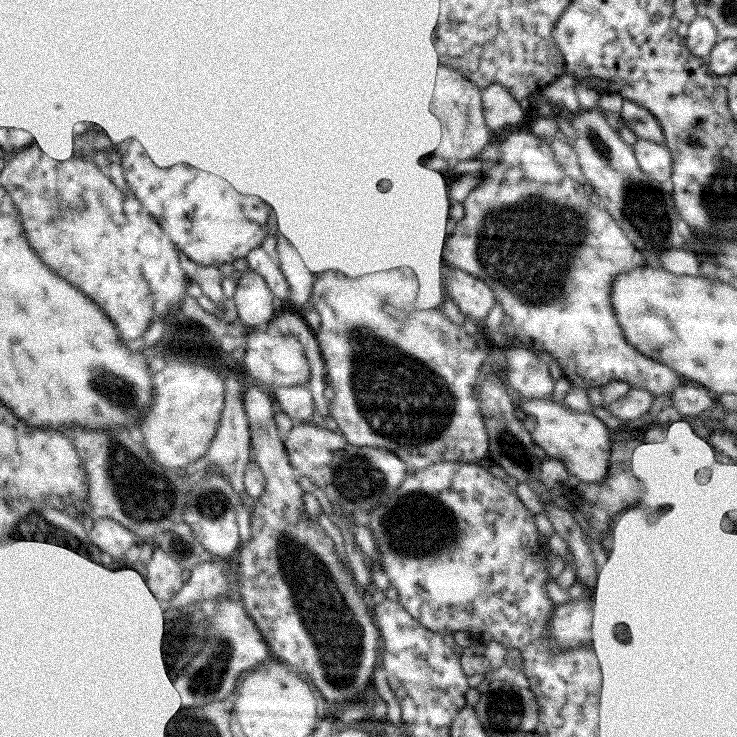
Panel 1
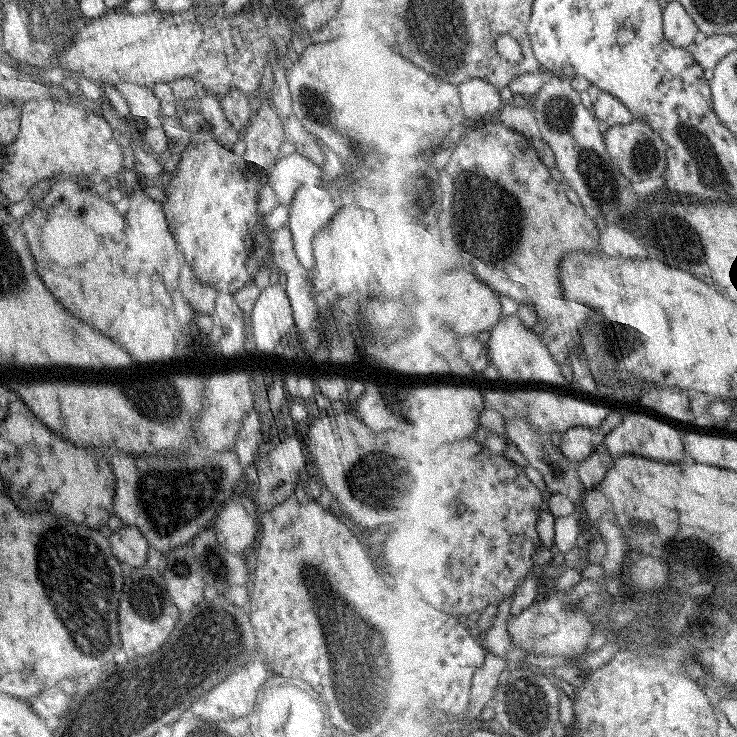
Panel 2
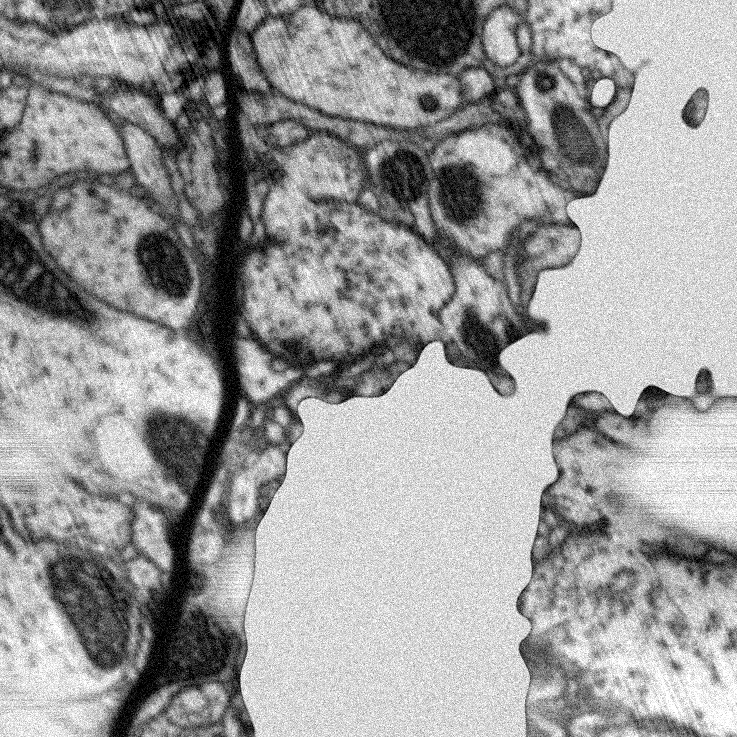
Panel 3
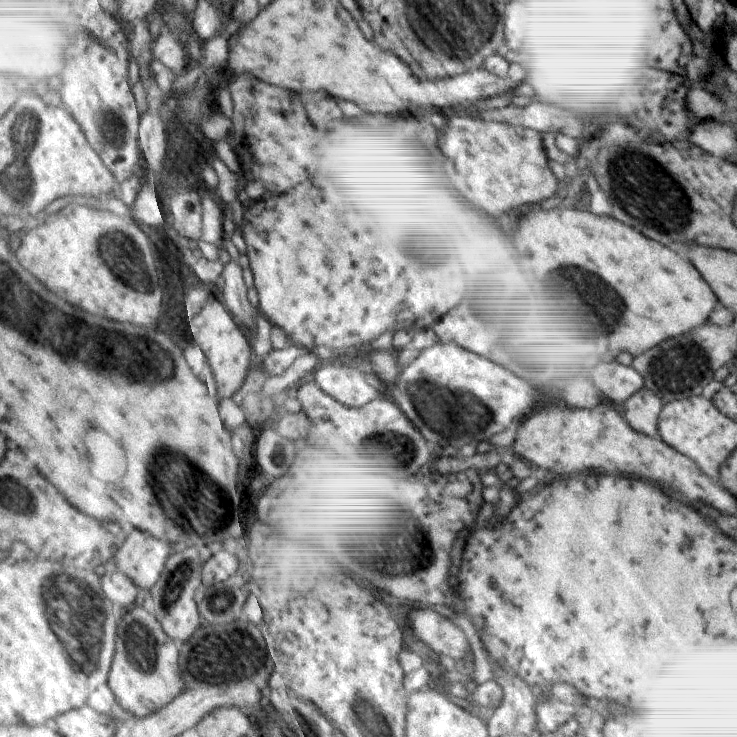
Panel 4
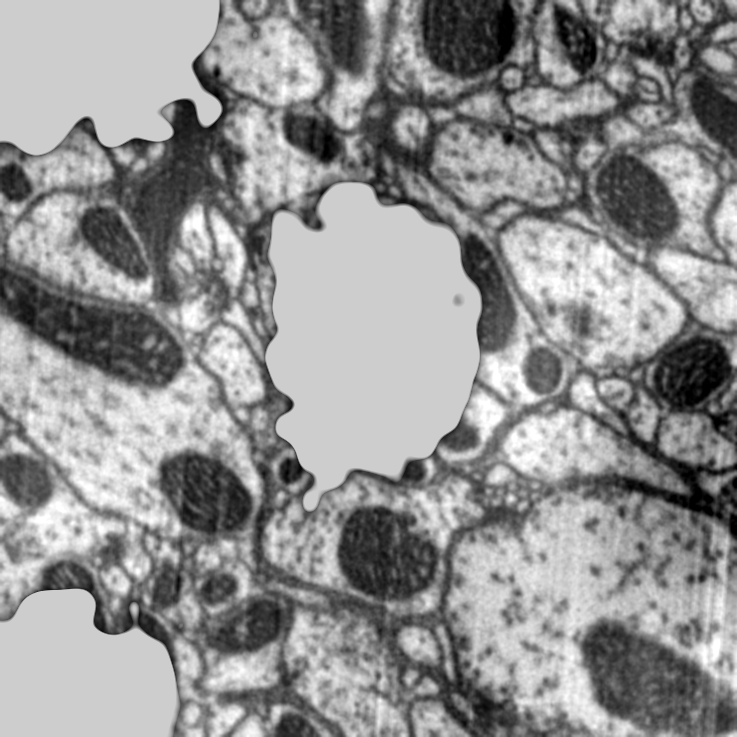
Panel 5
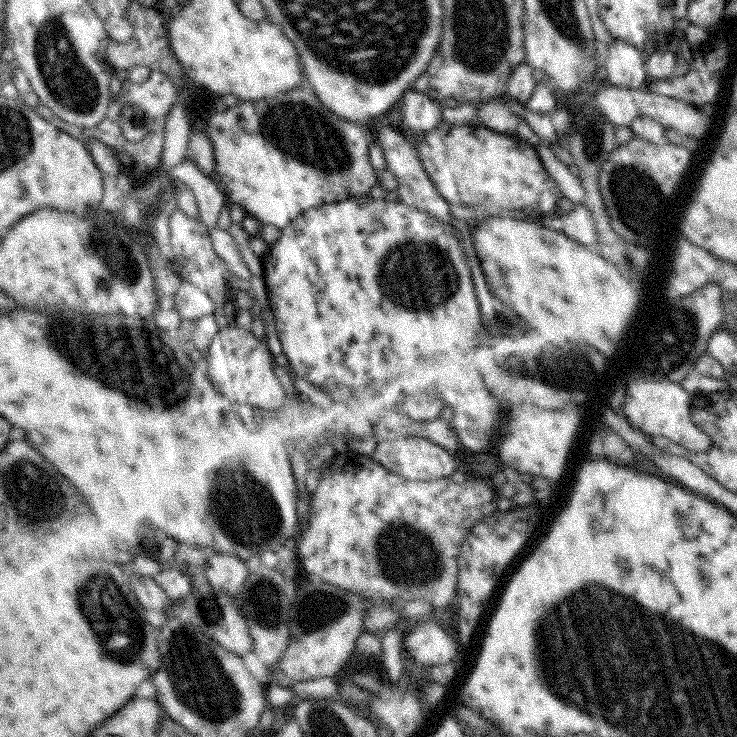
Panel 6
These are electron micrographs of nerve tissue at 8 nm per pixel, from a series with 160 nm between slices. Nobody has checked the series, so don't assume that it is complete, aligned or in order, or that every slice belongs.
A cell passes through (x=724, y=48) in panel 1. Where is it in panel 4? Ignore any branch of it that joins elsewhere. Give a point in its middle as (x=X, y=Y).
(x=736, y=51)

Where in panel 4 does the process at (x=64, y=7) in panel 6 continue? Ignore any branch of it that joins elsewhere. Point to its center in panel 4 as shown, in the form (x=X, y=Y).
(x=101, y=91)

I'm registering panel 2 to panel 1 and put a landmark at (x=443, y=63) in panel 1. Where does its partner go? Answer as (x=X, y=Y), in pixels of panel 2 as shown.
(x=425, y=54)

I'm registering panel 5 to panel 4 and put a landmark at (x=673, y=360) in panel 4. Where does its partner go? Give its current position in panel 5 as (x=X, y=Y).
(x=679, y=381)

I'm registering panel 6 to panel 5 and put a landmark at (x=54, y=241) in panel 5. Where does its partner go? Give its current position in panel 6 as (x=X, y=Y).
(x=50, y=249)

